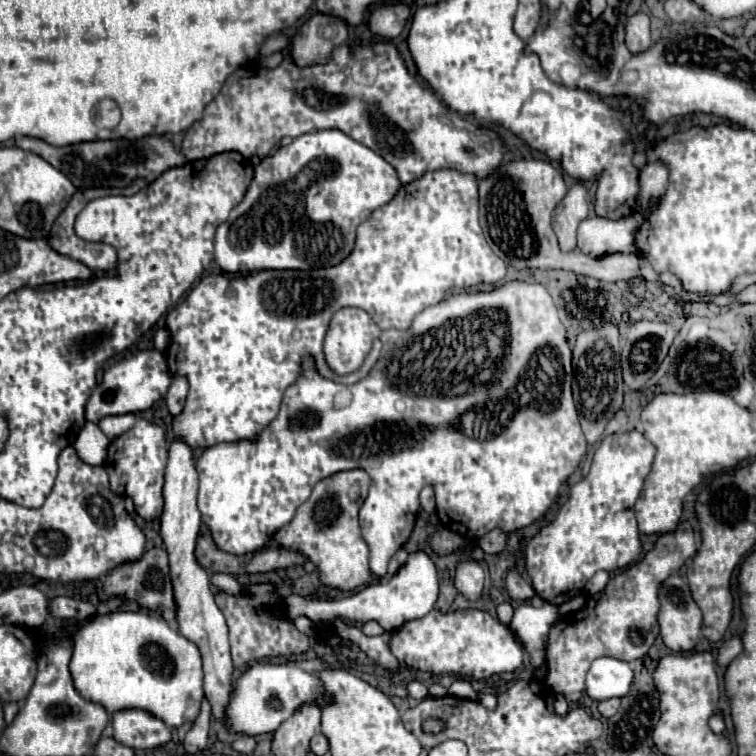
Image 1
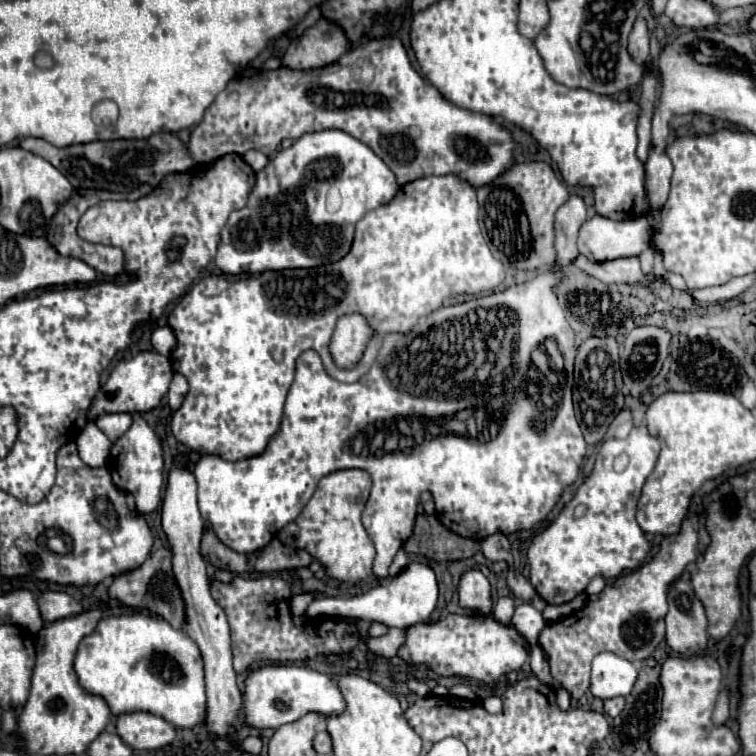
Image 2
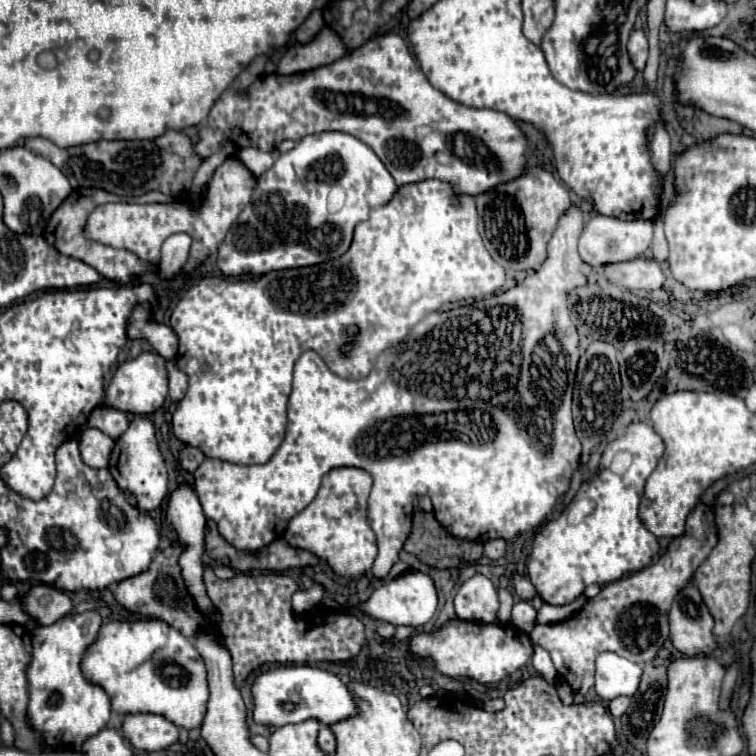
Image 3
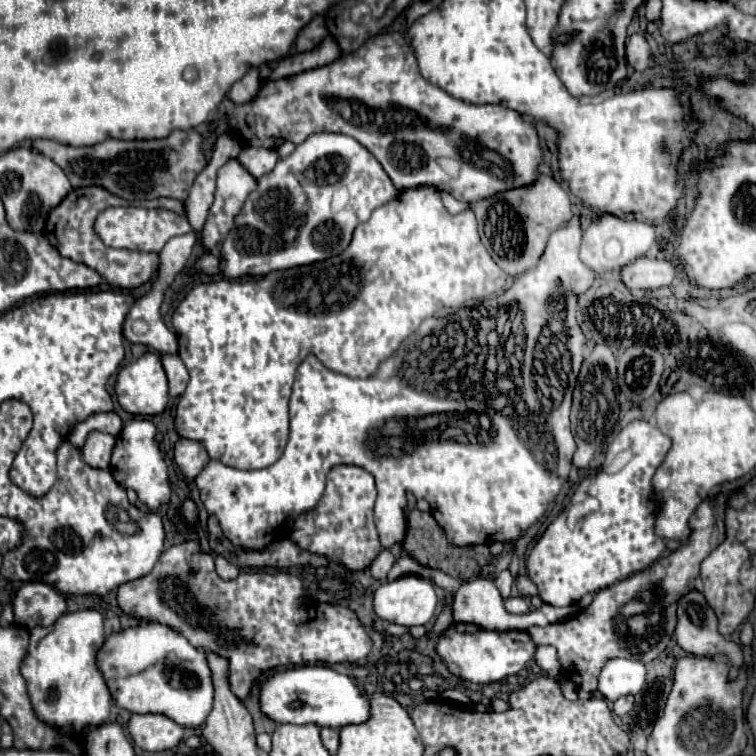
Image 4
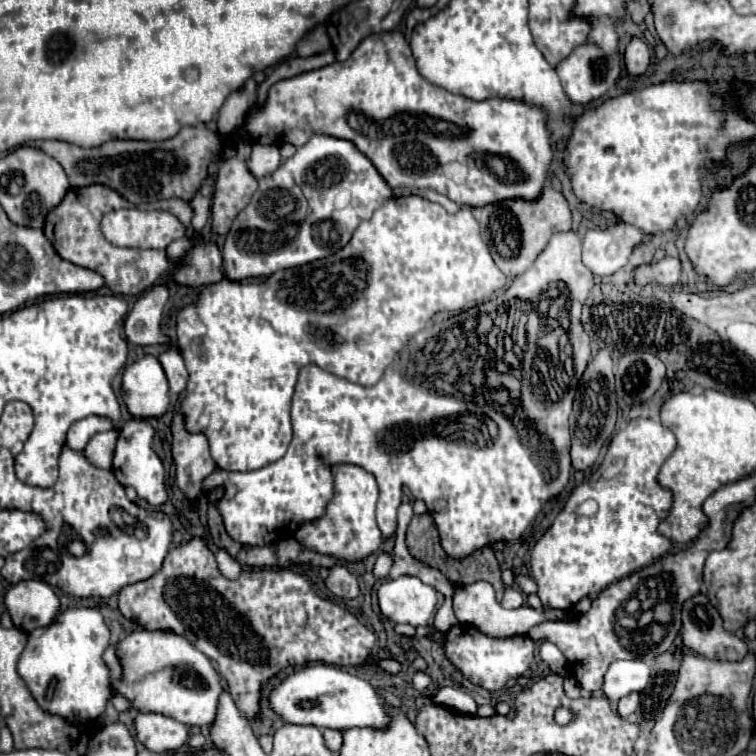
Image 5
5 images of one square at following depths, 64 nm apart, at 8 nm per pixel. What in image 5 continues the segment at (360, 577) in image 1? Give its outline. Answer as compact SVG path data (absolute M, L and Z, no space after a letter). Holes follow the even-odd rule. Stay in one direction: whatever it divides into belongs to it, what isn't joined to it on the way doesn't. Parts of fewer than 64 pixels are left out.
M340 464L332 468L334 476L334 496L326 506L324 516L312 522L304 522L296 530L296 540L314 552L328 554L338 560L358 562L368 558L380 548L380 530L376 526L374 510L378 502L378 486L370 472L354 464Z

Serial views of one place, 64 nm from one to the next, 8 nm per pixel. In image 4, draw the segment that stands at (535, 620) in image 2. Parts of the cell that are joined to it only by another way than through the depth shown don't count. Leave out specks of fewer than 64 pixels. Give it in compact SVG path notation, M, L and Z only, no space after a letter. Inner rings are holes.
M516 596L516 598L508 598L504 602L506 610L512 612L512 614L528 614L530 612L530 604L522 598L522 596Z

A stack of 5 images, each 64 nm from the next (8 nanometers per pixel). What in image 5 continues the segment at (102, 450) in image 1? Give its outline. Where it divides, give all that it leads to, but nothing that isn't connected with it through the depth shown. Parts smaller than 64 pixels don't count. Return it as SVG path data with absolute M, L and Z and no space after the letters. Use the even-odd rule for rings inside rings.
M116 430L94 434L90 438L90 442L86 444L86 448L84 448L86 460L90 464L98 466L98 468L110 468L112 466L112 454L114 454L116 438L118 438Z

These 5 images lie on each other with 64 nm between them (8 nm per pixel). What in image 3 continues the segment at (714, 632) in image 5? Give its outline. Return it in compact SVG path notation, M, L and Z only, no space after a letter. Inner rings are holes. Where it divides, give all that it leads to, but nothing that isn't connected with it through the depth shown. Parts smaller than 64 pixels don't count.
M692 582L676 594L668 618L670 640L682 654L706 656L716 648L716 638L712 634L714 620Z

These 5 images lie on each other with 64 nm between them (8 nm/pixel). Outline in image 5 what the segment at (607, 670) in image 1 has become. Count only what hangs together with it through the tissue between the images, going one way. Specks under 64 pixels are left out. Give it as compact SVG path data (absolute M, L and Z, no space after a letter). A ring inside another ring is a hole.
M616 660L610 664L608 672L604 674L604 694L614 706L622 696L630 692L642 692L648 684L650 668L642 660Z

